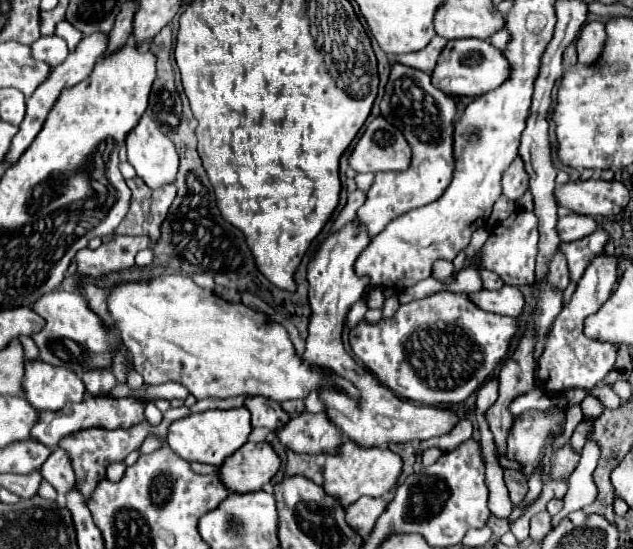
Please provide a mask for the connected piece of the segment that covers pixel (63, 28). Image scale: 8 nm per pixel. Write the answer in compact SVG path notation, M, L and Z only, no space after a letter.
M63 20L63 22L59 22L59 24L55 26L55 34L57 34L57 36L61 36L61 38L67 42L67 46L69 46L69 50L71 50L71 52L75 50L77 42L83 38L83 34L81 34L79 30L75 30L75 28L73 28L73 24L69 24L67 20Z

